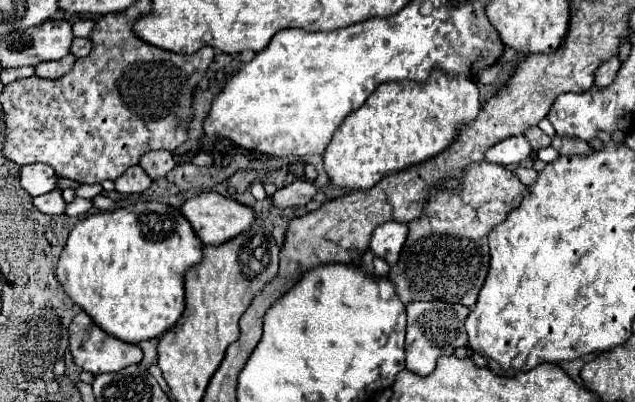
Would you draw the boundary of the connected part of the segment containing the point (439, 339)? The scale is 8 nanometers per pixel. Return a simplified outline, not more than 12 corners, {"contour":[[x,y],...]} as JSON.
{"contour":[[445,301],[407,305],[407,369],[435,371],[467,345],[469,309]]}

